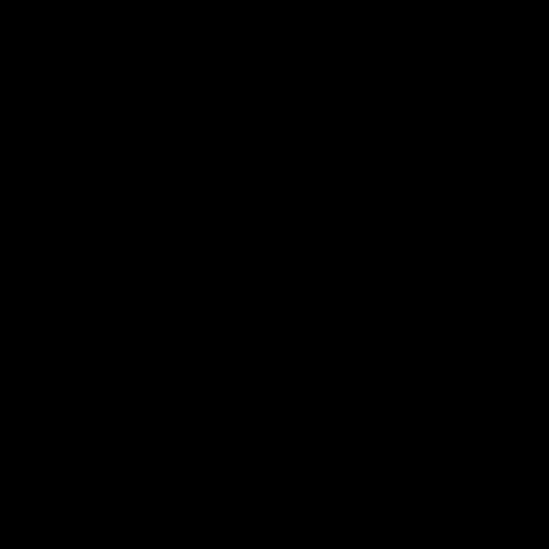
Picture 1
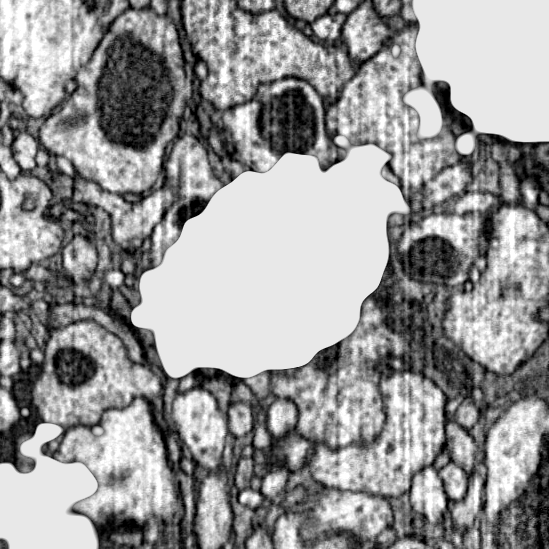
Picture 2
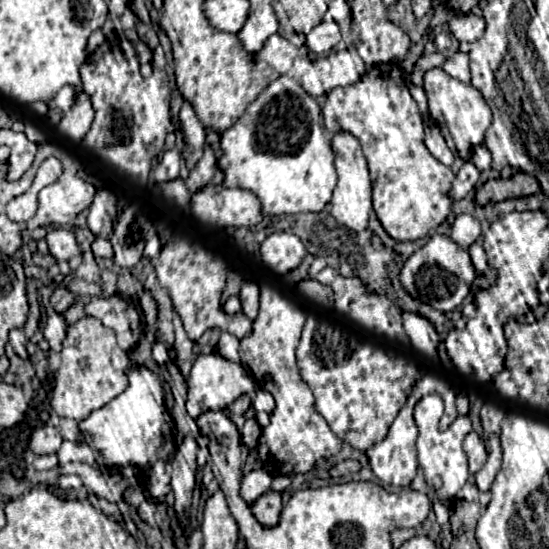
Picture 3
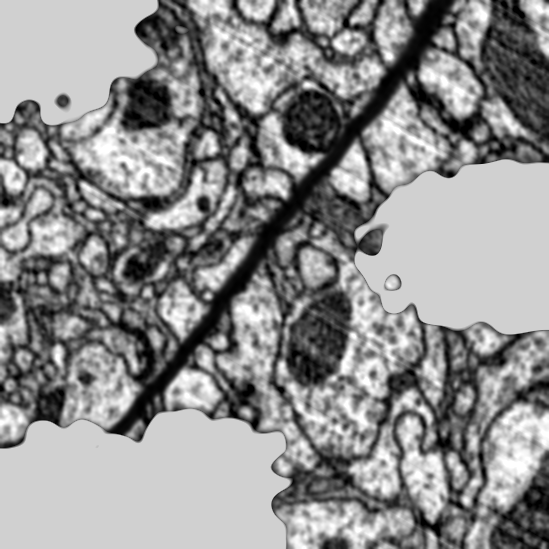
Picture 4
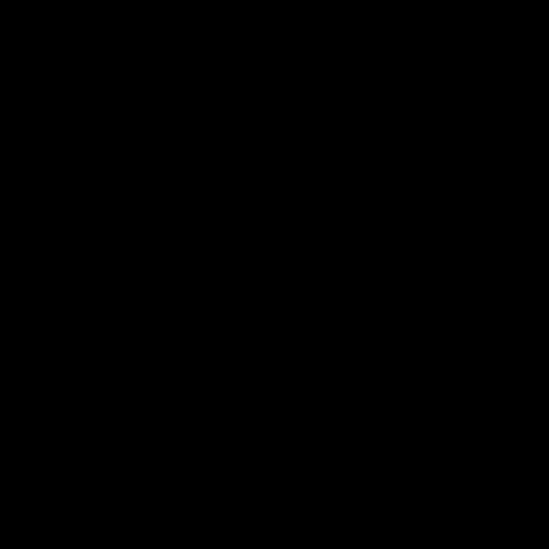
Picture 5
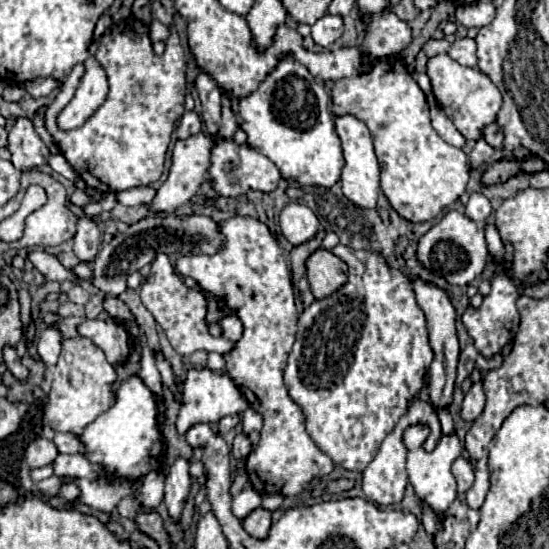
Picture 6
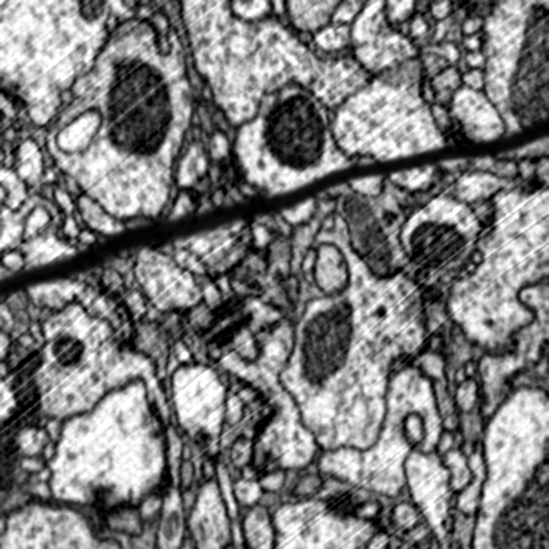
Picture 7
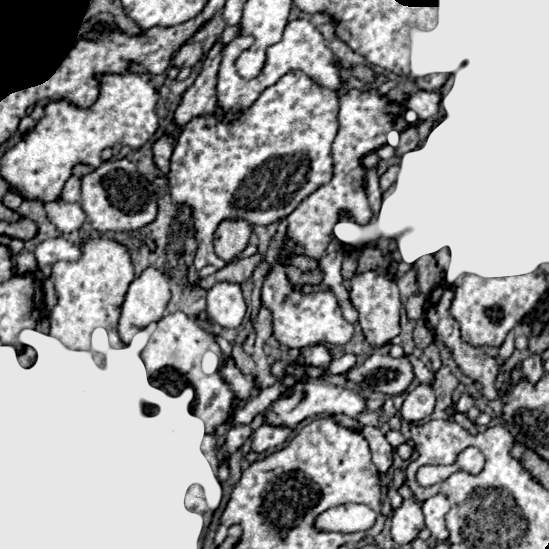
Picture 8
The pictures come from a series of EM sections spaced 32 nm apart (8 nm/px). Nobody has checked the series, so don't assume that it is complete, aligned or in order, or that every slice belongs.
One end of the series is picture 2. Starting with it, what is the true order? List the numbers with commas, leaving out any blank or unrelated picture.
2, 7, 8, 4, 3, 6

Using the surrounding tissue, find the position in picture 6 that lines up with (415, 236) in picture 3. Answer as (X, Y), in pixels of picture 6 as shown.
(427, 214)

